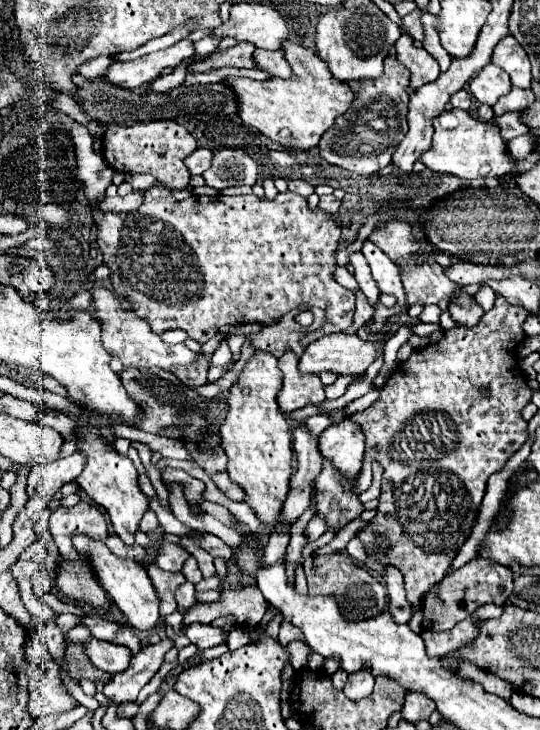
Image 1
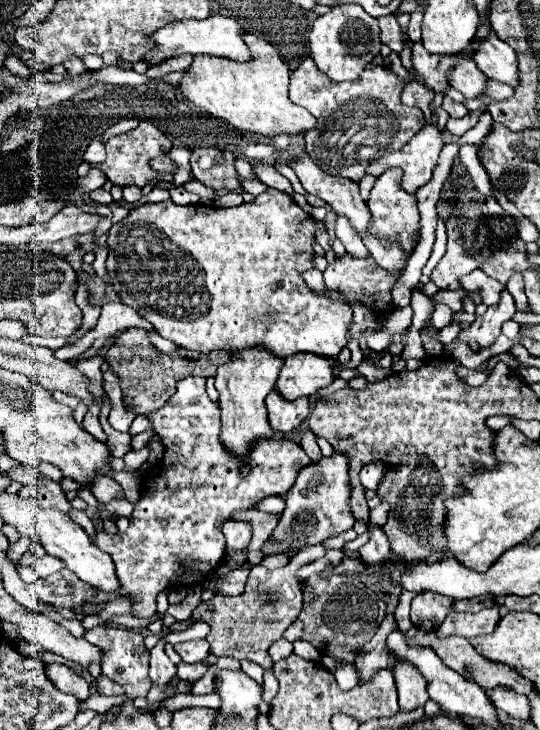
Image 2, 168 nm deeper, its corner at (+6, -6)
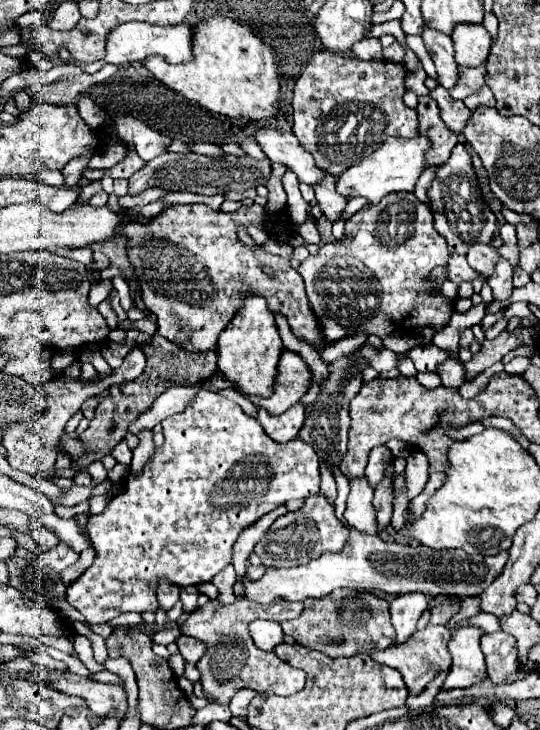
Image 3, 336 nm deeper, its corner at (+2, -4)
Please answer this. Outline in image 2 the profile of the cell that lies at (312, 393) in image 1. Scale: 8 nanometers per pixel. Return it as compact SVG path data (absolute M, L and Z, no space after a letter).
M274 390L266 398L266 410L272 430L278 434L288 434L294 432L308 418L310 402L308 398L298 398L288 402L278 394L278 390Z

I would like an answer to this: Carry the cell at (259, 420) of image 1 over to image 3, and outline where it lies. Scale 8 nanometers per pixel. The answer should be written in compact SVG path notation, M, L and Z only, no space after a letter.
M252 296L248 302L244 302L244 310L236 314L236 318L218 338L218 370L226 380L234 384L238 392L244 392L250 398L270 398L274 392L278 360L282 352L284 344L280 340L274 314L268 310L264 298Z

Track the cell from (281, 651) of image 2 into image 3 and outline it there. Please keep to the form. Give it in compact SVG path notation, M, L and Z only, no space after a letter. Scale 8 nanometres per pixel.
M256 620L250 624L250 634L262 650L274 650L278 644L284 642L284 632L280 624L268 622L268 620Z

